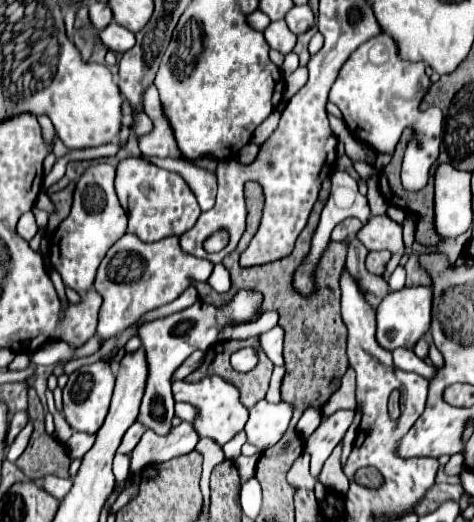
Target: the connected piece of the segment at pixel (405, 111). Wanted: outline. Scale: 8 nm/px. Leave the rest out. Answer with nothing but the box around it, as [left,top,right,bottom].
[330,33,430,153]

